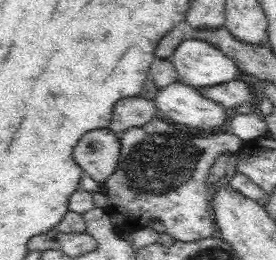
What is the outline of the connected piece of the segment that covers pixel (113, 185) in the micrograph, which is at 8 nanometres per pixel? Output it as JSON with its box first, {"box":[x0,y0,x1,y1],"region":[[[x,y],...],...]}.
{"box":[100,117,244,242],"region":[[[153,117],[149,122],[135,127],[129,127],[120,134],[119,162],[115,172],[100,184],[100,191],[107,194],[111,206],[105,207],[111,222],[126,233],[149,227],[152,220],[160,220],[177,241],[189,242],[209,238],[213,234],[215,219],[211,208],[210,189],[207,187],[207,177],[215,158],[223,153],[238,153],[244,145],[244,140],[235,133],[220,132],[213,134],[195,134],[197,130],[183,126],[181,123],[170,124],[163,119]]]}

